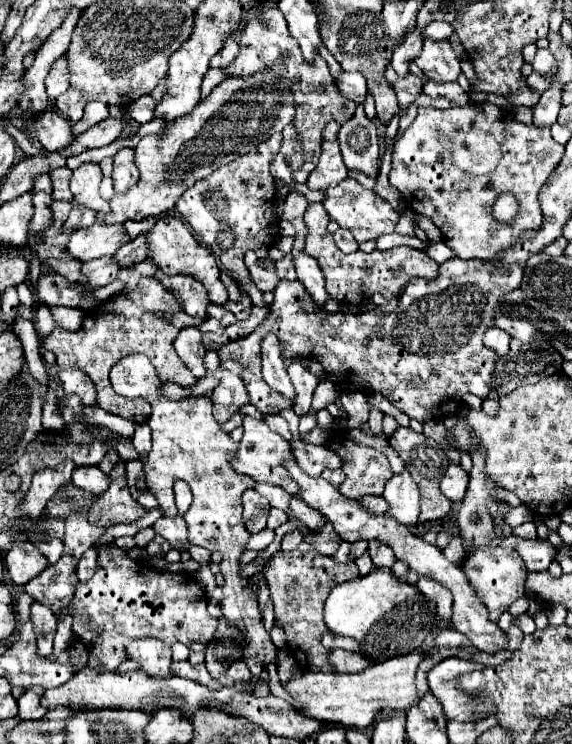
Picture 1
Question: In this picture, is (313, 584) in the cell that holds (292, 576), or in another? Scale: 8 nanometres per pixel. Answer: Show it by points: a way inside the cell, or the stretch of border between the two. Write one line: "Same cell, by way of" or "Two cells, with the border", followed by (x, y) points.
Same cell, by way of (301, 577)

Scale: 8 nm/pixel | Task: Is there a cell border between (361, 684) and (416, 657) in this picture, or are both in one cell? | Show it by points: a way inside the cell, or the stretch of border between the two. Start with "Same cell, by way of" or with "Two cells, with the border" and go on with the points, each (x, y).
Same cell, by way of (388, 672)

